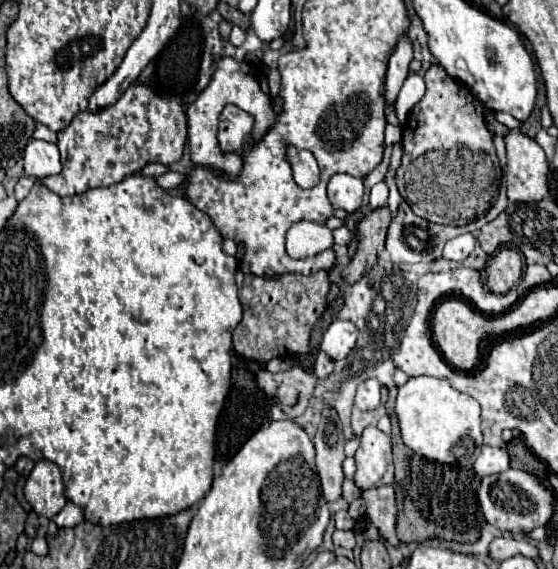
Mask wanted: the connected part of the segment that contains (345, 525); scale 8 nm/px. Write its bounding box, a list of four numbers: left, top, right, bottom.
[334,509,354,529]

